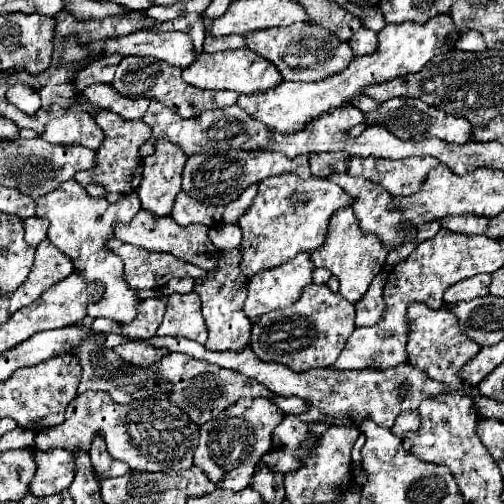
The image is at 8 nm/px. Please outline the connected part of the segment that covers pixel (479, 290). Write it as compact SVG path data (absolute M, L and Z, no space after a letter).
M482 274L482 276L472 276L472 278L466 278L466 280L450 286L444 294L444 302L448 306L454 306L458 302L484 298L488 294L490 294L490 274Z

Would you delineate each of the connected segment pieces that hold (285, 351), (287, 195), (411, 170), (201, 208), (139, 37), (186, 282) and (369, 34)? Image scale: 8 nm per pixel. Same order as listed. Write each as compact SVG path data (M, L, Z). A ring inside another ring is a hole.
M308 284L298 302L288 308L268 312L252 324L250 348L262 362L278 362L294 372L328 368L340 356L348 336L354 332L356 308L324 284Z
M282 174L270 180L262 180L254 202L238 220L238 226L244 236L240 244L242 272L250 278L258 270L284 264L302 250L318 250L326 240L330 216L338 208L346 208L352 202L352 196L348 196L338 184L330 182L324 176L310 176L308 180L302 180L294 174Z
M414 156L406 160L348 158L350 176L364 176L382 184L392 196L410 196L422 188L426 174L438 164L434 156Z
M180 192L176 196L174 208L172 208L172 218L180 226L190 226L190 224L204 224L208 228L214 228L220 224L220 212L214 206L204 206L202 202L194 200L192 196L186 196L186 192Z
M146 30L118 40L106 40L106 54L150 56L180 68L188 68L194 60L198 60L198 52L194 52L190 36L184 36L184 32Z
M184 276L184 278L174 278L174 280L170 280L170 284L164 286L164 288L160 288L160 292L162 292L164 296L174 294L174 292L178 292L178 294L188 294L188 292L192 292L192 286L194 286L194 280L192 280L190 276Z
M360 28L348 42L354 50L354 56L368 56L378 46L378 34L368 28Z

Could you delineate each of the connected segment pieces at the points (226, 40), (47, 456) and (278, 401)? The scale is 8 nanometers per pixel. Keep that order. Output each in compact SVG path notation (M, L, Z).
M204 18L204 26L206 26L206 52L214 54L230 48L244 48L242 36L224 36L224 38L210 36L210 18Z
M36 450L36 476L30 484L30 494L50 496L68 488L74 480L74 456L68 450Z
M278 396L272 400L280 410L284 410L286 414L298 414L298 412L306 412L306 400L298 400L298 396Z

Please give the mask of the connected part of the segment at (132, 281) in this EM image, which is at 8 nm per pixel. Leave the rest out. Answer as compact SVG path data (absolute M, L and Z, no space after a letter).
M110 238L108 248L124 260L126 282L136 290L158 288L158 282L160 286L164 286L168 282L168 264L172 264L174 268L180 266L180 260L172 258L170 254L150 252L132 244L124 244L118 238Z

